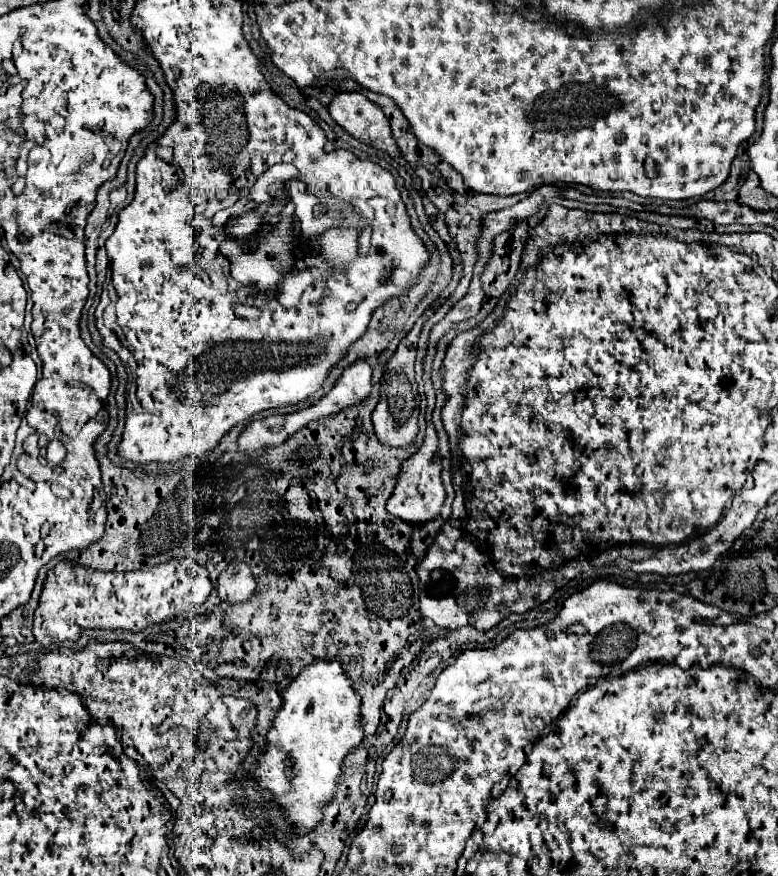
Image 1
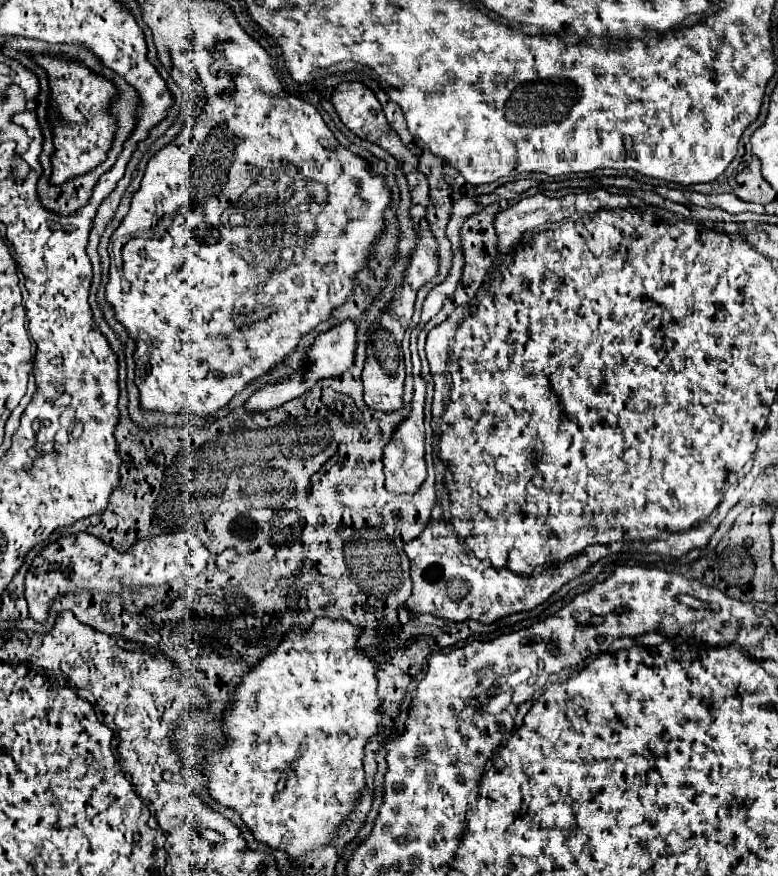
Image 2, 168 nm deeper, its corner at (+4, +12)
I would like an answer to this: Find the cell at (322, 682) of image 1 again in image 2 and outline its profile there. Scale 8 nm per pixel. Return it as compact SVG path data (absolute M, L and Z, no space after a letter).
M318 619L314 621L314 625L306 631L302 629L294 629L290 631L284 641L278 645L278 649L268 655L264 661L258 663L258 667L254 667L244 679L242 685L238 687L238 697L234 697L234 705L226 715L226 735L230 739L230 745L220 751L220 753L206 753L206 765L202 767L202 773L210 779L208 781L208 789L210 795L226 805L232 807L234 811L238 811L244 819L244 823L252 829L254 837L270 847L282 849L290 855L290 859L298 859L302 853L312 851L324 843L330 841L332 833L338 829L338 825L346 819L346 815L352 811L352 805L356 801L356 795L364 789L364 771L362 771L362 757L364 757L364 745L368 741L368 737L372 737L376 733L380 715L378 715L378 705L380 699L376 695L376 677L374 677L374 663L364 657L364 653L356 647L356 639L358 639L358 627L350 625L348 621L338 621L338 619Z

